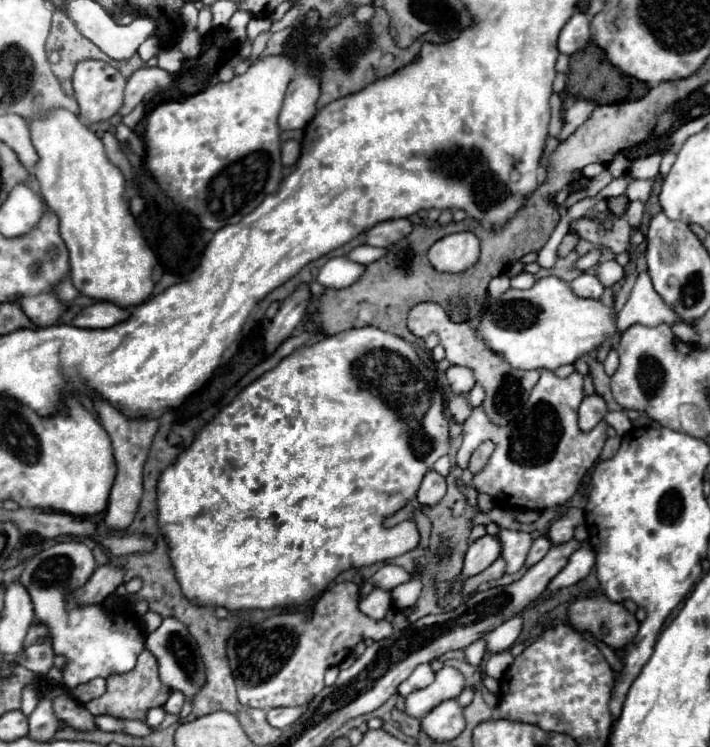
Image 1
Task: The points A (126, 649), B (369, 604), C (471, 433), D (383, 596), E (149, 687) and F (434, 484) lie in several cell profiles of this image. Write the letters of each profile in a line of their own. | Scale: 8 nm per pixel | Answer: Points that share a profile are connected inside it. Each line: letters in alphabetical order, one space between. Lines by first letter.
A
B D
C
E
F

